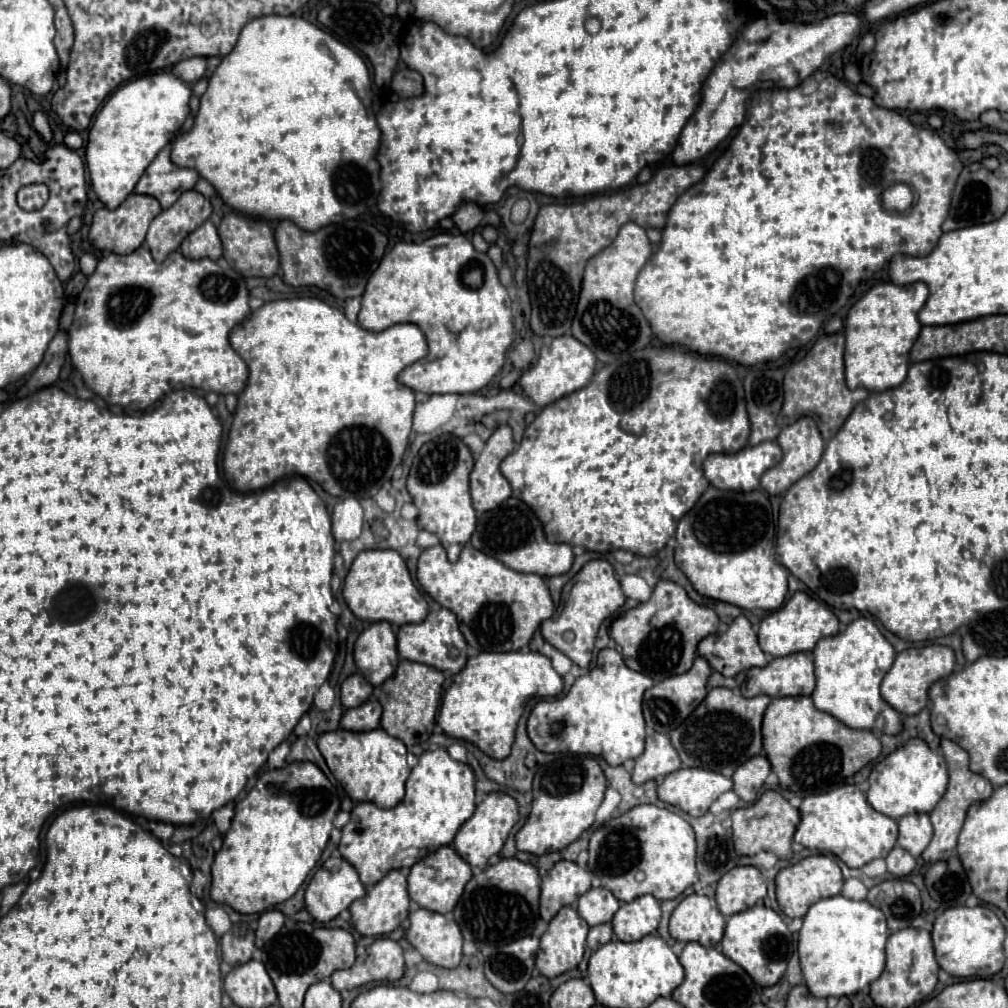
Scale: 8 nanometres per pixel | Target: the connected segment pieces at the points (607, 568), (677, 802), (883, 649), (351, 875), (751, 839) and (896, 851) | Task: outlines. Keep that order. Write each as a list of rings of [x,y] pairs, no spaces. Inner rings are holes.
[[[603,559],[585,563],[583,569],[575,577],[577,577],[577,581],[569,593],[569,599],[567,599],[561,615],[555,621],[541,623],[541,635],[545,641],[555,645],[561,653],[571,657],[571,661],[575,665],[589,667],[599,625],[625,603],[625,595],[621,591],[621,585],[617,581],[613,567]]]
[[[683,767],[665,777],[657,787],[657,797],[691,817],[701,817],[709,811],[709,805],[731,787],[733,781],[721,773]]]
[[[859,617],[851,621],[843,633],[823,637],[811,655],[815,665],[815,689],[811,699],[819,711],[831,713],[851,729],[871,729],[877,735],[895,735],[901,731],[899,713],[889,707],[879,693],[885,673],[893,665],[895,649],[881,635],[873,619]]]
[[[329,857],[311,877],[307,889],[305,889],[305,907],[309,915],[319,921],[327,923],[335,919],[343,909],[347,909],[355,899],[361,899],[365,895],[365,887],[359,881],[359,875],[353,865],[349,865],[343,857]]]
[[[768,790],[749,807],[731,813],[733,819],[733,847],[737,855],[755,855],[759,851],[769,851],[779,859],[793,857],[793,833],[799,825],[799,811],[787,803],[780,792]]]
[[[893,847],[889,851],[889,855],[885,857],[885,861],[887,861],[889,873],[895,875],[895,877],[907,877],[917,865],[915,857],[911,853],[907,853],[905,849],[901,849],[901,847]]]

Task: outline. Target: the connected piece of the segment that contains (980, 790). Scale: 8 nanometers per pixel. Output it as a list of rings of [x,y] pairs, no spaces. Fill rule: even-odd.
[[[941,739],[941,751],[943,751],[947,767],[949,767],[949,785],[947,785],[947,791],[941,797],[941,801],[929,813],[929,819],[931,819],[931,825],[933,825],[935,833],[933,833],[933,841],[921,853],[925,863],[943,861],[943,859],[949,859],[953,855],[955,845],[957,845],[957,837],[959,837],[959,831],[963,827],[963,821],[965,821],[969,805],[975,803],[975,801],[985,801],[991,795],[991,783],[987,779],[983,779],[981,775],[971,773],[969,755],[967,755],[965,749],[961,749],[957,743],[953,743],[949,739]]]

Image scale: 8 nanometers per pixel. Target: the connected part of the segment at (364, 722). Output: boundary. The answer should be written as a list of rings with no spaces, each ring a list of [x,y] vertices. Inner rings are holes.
[[[371,697],[363,705],[355,709],[345,709],[341,717],[341,727],[351,729],[351,731],[367,731],[367,729],[377,729],[381,721],[381,705]]]

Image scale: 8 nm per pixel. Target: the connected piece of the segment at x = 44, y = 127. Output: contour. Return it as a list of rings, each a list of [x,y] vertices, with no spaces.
[[[37,111],[37,113],[33,115],[33,127],[37,129],[37,133],[39,133],[45,141],[51,139],[51,129],[49,129],[49,121],[45,119],[45,113]]]

